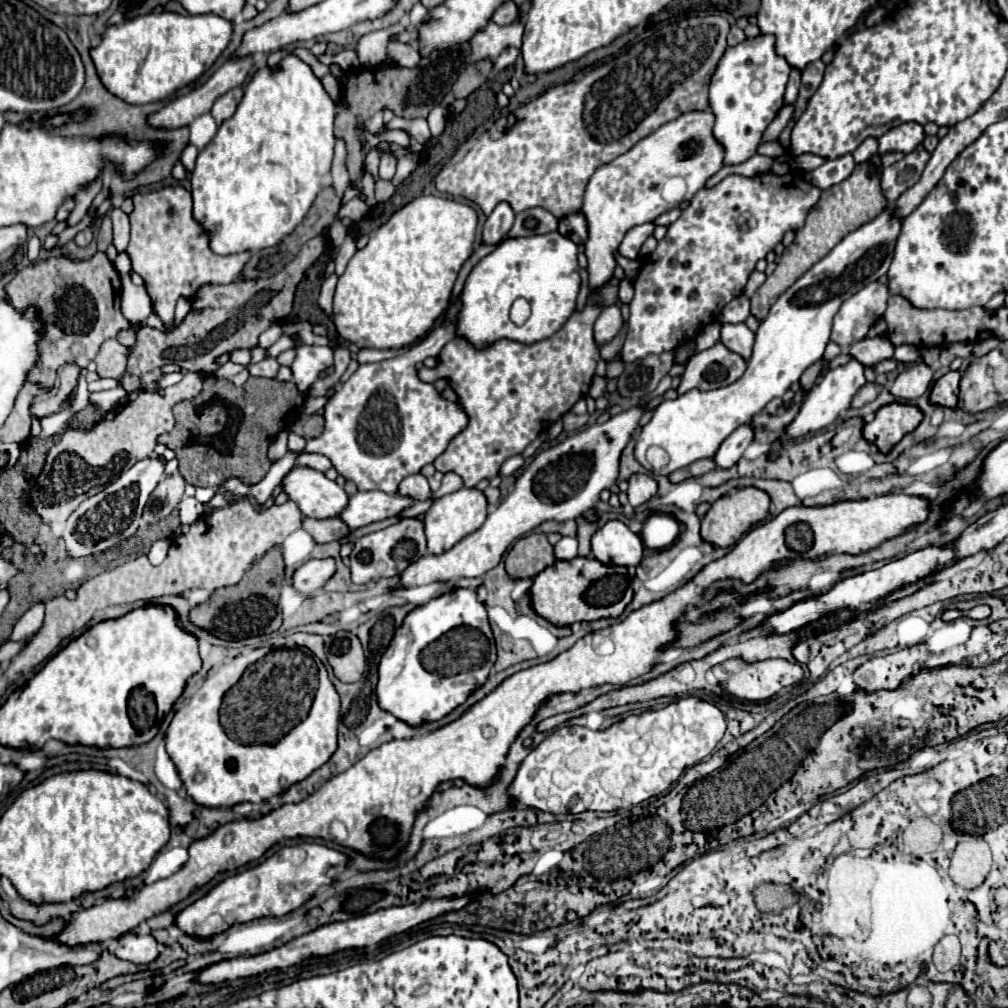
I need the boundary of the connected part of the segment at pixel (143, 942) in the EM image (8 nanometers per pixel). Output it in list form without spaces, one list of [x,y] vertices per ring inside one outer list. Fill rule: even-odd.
[[[124,934],[118,940],[118,948],[114,950],[114,954],[120,960],[126,962],[134,962],[138,966],[142,964],[150,964],[152,960],[158,958],[158,942],[146,934],[146,936],[136,936],[136,934]]]

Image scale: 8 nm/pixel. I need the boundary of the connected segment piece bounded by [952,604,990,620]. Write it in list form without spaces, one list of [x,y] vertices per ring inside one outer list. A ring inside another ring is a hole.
[[[982,604],[982,606],[974,606],[974,608],[970,608],[970,610],[952,610],[952,614],[956,614],[954,618],[968,616],[968,618],[980,620],[980,618],[988,618],[988,616],[990,616],[990,608],[988,608],[986,604]]]

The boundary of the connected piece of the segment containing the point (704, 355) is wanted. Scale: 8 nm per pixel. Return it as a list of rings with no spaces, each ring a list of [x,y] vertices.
[[[718,342],[712,348],[690,358],[686,372],[682,374],[678,394],[684,394],[692,388],[716,390],[720,386],[728,386],[736,382],[744,370],[746,360]]]

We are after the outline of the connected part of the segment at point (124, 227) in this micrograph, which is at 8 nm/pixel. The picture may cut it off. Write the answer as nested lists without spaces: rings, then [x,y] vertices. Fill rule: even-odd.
[[[114,208],[112,214],[110,214],[110,220],[114,224],[114,246],[116,246],[118,252],[124,252],[126,246],[128,246],[128,240],[130,240],[128,216],[120,208]]]

